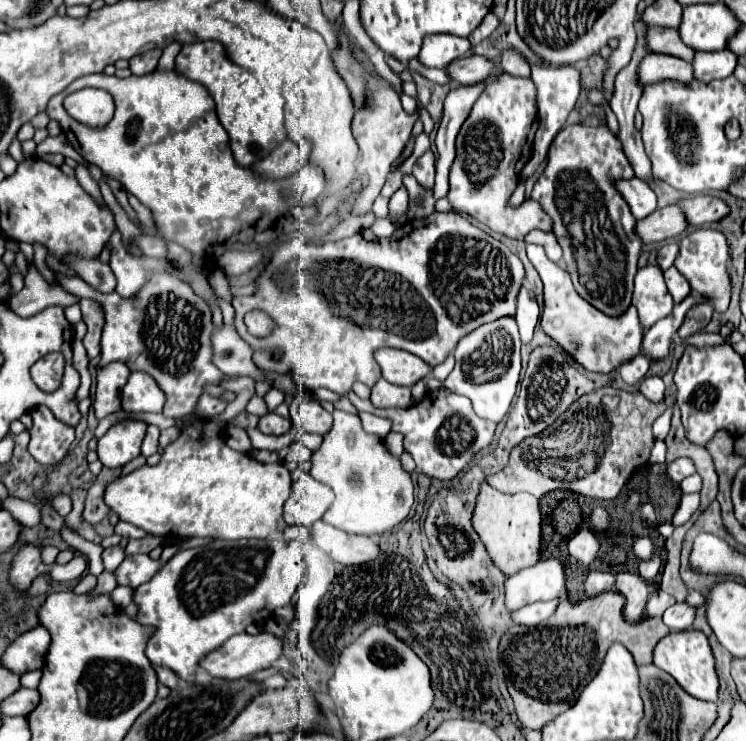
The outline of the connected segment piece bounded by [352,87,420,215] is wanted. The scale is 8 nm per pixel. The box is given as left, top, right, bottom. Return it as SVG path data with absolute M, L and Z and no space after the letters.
M388 87L374 89L370 93L370 97L372 97L372 101L356 111L354 123L352 123L352 133L354 133L354 139L356 139L358 147L360 147L358 173L368 179L366 187L362 189L362 193L354 201L352 215L362 215L362 213L372 209L372 203L378 197L378 193L380 193L384 181L386 181L386 175L392 169L392 163L402 155L402 151L404 151L404 147L406 147L406 143L408 143L408 139L412 135L412 127L420 119L418 111L408 115L400 105L400 97Z

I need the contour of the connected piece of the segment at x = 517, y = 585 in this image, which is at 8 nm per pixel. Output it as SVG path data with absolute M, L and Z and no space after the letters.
M540 559L536 565L506 575L504 605L506 609L520 609L526 603L556 599L564 585L564 567L558 559Z

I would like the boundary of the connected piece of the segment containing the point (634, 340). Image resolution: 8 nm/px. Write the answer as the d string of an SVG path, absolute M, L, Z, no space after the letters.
M528 245L526 251L530 263L536 267L544 283L544 309L540 329L548 333L556 343L560 343L578 363L582 363L588 371L610 373L620 363L624 363L624 359L632 359L632 355L642 351L644 327L640 325L634 305L620 319L608 319L602 311L596 311L596 307L592 307L576 293L570 275L546 257L544 247Z

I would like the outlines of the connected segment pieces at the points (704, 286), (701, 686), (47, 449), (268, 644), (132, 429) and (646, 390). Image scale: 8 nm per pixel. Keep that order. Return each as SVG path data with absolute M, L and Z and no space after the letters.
M696 229L680 241L680 253L674 261L678 271L688 279L692 291L698 295L712 295L712 307L718 313L724 313L730 303L730 275L728 275L728 241L720 231L714 229Z
M688 629L688 631L672 631L664 639L658 641L652 653L652 663L672 675L678 685L692 697L700 701L718 701L718 677L716 677L716 667L714 667L714 655L708 645L708 639L702 631Z
M32 411L32 429L28 451L40 465L56 465L68 453L74 441L74 427L68 427L54 419L50 411Z
M240 633L240 635L234 635L232 639L228 639L222 647L204 655L204 659L200 661L200 667L204 667L212 677L242 679L260 669L268 669L282 655L282 643L284 643L284 639L278 639L270 633L258 633L258 635Z
M122 421L106 431L98 441L96 453L104 467L122 467L130 459L140 455L140 443L146 435L146 423L142 421Z
M646 377L646 379L640 383L638 391L640 391L644 397L648 397L650 401L662 401L662 399L664 399L664 383L662 383L660 377Z

